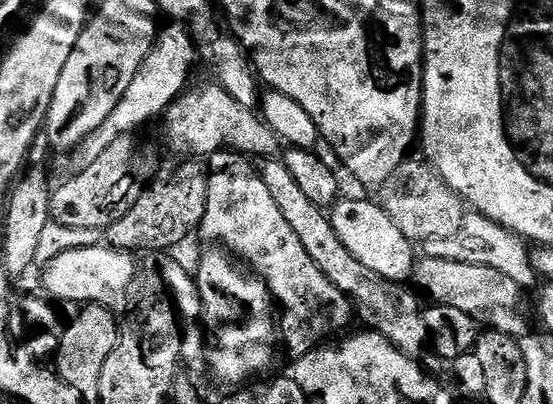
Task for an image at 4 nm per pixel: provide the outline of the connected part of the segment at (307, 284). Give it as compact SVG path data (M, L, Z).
M232 152L212 155L207 162L207 175L206 208L199 234L202 234L209 244L216 244L228 250L268 284L269 293L273 295L274 303L279 307L280 337L281 334L285 337L285 342L291 349L304 352L328 339L332 330L341 330L349 321L354 321L353 303L346 294L339 292L339 288L335 288L335 284L331 284L331 280L327 280L327 276L323 276L315 260L307 256L307 248L299 244L299 236L295 236L295 232L291 232L291 224L283 220L271 192L267 192L263 180L257 174L256 165L246 155Z

